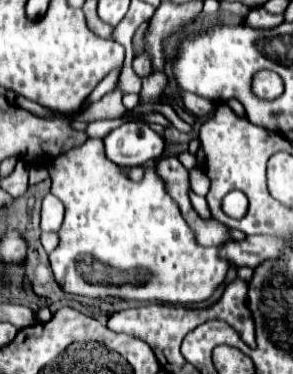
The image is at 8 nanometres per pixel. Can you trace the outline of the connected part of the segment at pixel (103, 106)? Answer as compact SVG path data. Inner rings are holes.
M115 87L103 99L93 103L87 111L75 115L75 119L91 123L91 121L97 121L97 119L117 119L117 117L123 117L125 115L125 107L123 107L121 99L123 99L123 91L119 87Z

